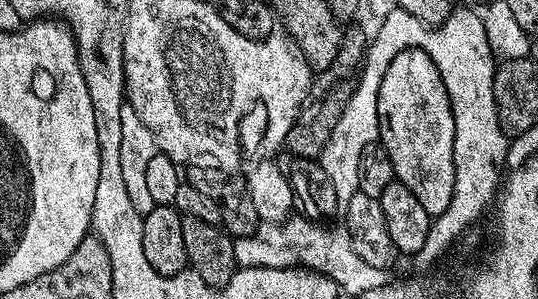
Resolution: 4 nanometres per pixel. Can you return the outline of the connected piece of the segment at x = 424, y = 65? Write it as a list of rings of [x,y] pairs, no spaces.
[[[403,50],[398,56],[394,56],[394,60],[390,60],[390,68],[386,68],[386,76],[382,76],[382,88],[378,88],[378,128],[379,145],[386,148],[390,164],[394,164],[396,181],[406,184],[406,188],[414,192],[415,198],[422,203],[422,208],[426,208],[428,214],[447,215],[450,200],[456,197],[454,112],[446,84],[434,60],[424,50]]]

